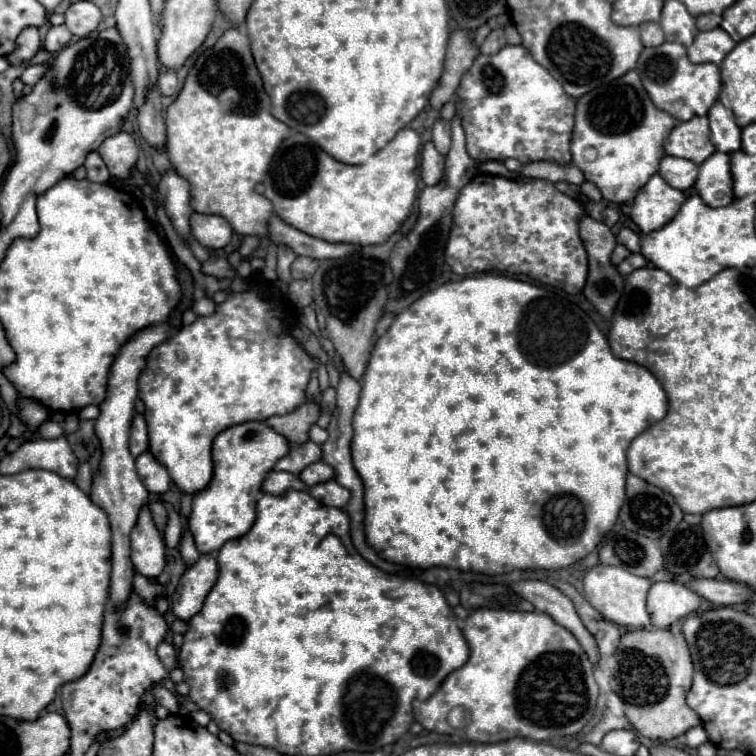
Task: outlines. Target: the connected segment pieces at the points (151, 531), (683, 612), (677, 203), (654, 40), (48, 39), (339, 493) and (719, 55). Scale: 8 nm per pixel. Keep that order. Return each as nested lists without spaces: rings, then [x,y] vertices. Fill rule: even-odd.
[[[149,504],[141,508],[137,524],[131,530],[131,562],[147,578],[159,576],[165,566],[165,542],[153,522]]]
[[[653,582],[647,594],[647,612],[655,628],[669,628],[673,622],[693,614],[701,596],[679,582]]]
[[[659,174],[649,178],[649,182],[637,192],[631,208],[631,220],[641,228],[643,234],[661,230],[681,208],[687,196],[671,188]]]
[[[659,22],[641,24],[639,30],[641,30],[643,46],[661,46],[661,42],[665,42],[665,36],[663,36],[663,30],[661,30]]]
[[[61,24],[61,26],[51,26],[49,32],[47,32],[47,36],[45,36],[43,46],[45,46],[45,50],[49,50],[49,52],[57,52],[57,50],[61,50],[63,46],[67,46],[69,40],[71,40],[71,34],[69,34],[69,30],[67,30],[65,24]]]
[[[335,480],[321,482],[321,484],[313,486],[309,490],[309,494],[313,498],[317,498],[321,504],[335,506],[335,508],[343,508],[347,504],[347,500],[349,500],[349,490],[345,490],[343,486],[339,486]]]
[[[707,30],[707,32],[699,32],[693,46],[687,48],[689,60],[695,64],[701,62],[713,62],[713,64],[721,64],[721,60],[735,48],[733,38],[721,30]]]

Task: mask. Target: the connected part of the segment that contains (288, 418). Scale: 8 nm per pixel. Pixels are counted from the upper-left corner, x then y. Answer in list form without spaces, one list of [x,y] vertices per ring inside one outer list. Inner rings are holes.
[[[305,402],[291,414],[267,418],[265,424],[273,428],[277,434],[285,436],[291,444],[303,444],[309,440],[307,432],[317,422],[317,418],[319,418],[319,406],[315,402]]]

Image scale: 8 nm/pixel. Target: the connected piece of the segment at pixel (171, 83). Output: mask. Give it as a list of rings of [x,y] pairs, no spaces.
[[[163,70],[163,72],[159,74],[157,84],[159,84],[159,90],[161,90],[163,96],[173,96],[173,94],[177,94],[177,90],[179,90],[179,88],[177,88],[177,76],[175,76],[173,70]]]

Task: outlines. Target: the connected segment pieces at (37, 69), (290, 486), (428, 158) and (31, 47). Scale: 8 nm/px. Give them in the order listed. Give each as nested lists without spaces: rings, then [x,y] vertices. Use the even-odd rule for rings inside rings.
[[[37,64],[37,66],[27,66],[25,68],[25,72],[23,72],[23,76],[21,76],[21,80],[23,80],[23,84],[29,84],[29,86],[35,86],[37,84],[37,80],[45,74],[45,70],[47,70],[47,64]]]
[[[273,470],[263,480],[261,490],[267,492],[267,494],[273,494],[273,496],[281,496],[287,490],[305,490],[305,484],[299,480],[297,474],[291,474],[291,472],[275,472]]]
[[[427,142],[421,150],[421,180],[427,186],[433,186],[441,180],[443,170],[445,170],[445,156],[441,156],[435,150],[433,142]]]
[[[25,28],[19,38],[17,38],[17,48],[13,50],[13,54],[7,56],[7,62],[11,66],[19,66],[27,60],[31,60],[37,50],[41,48],[41,38],[39,38],[39,30],[37,28]]]

